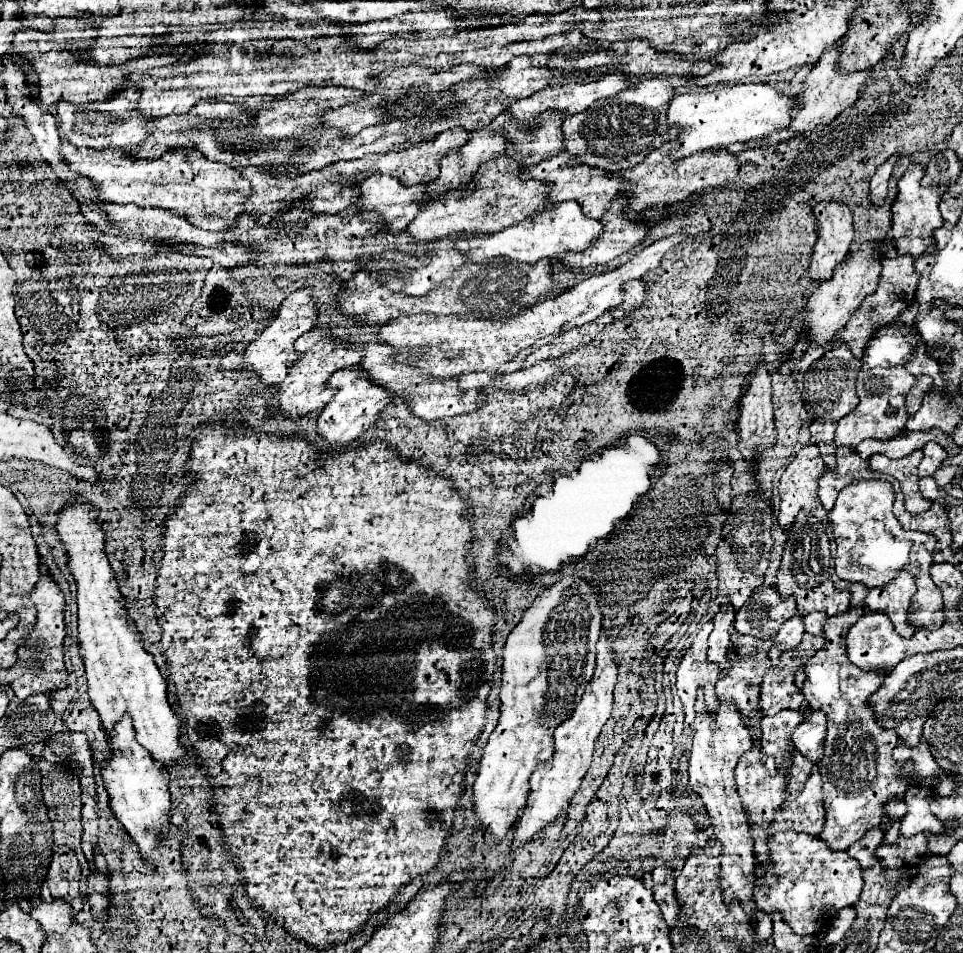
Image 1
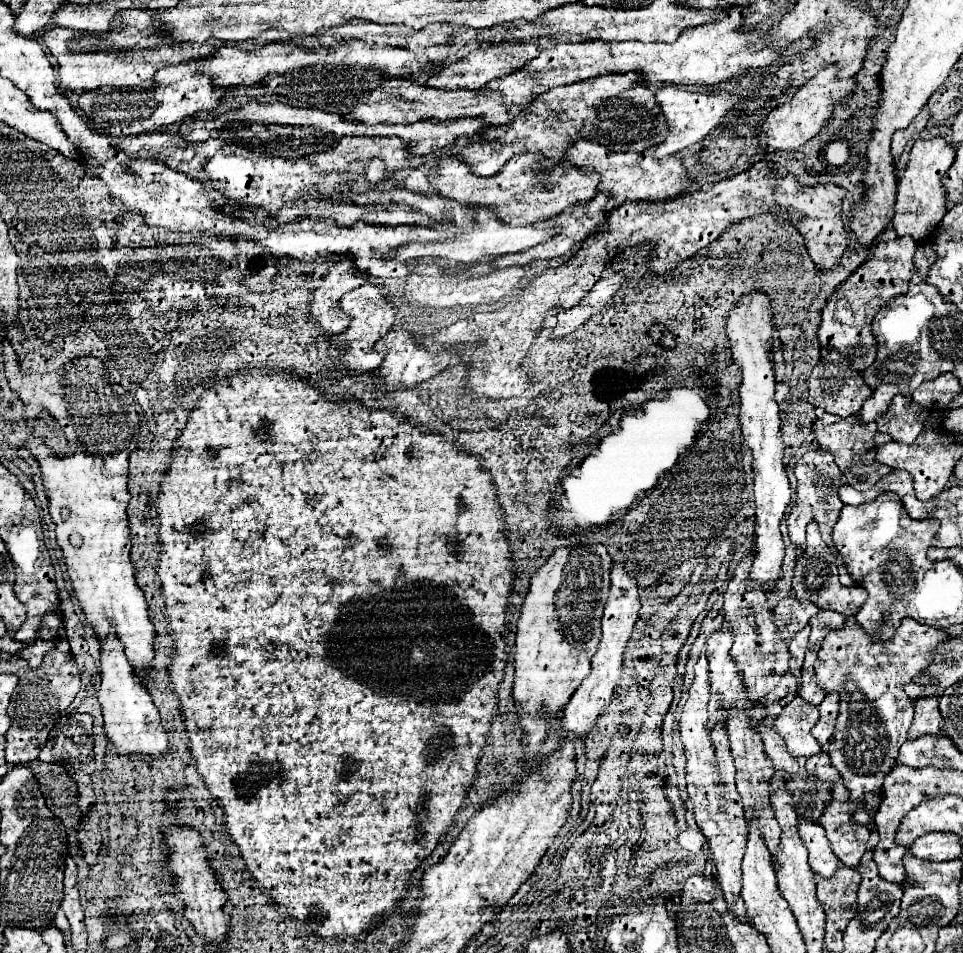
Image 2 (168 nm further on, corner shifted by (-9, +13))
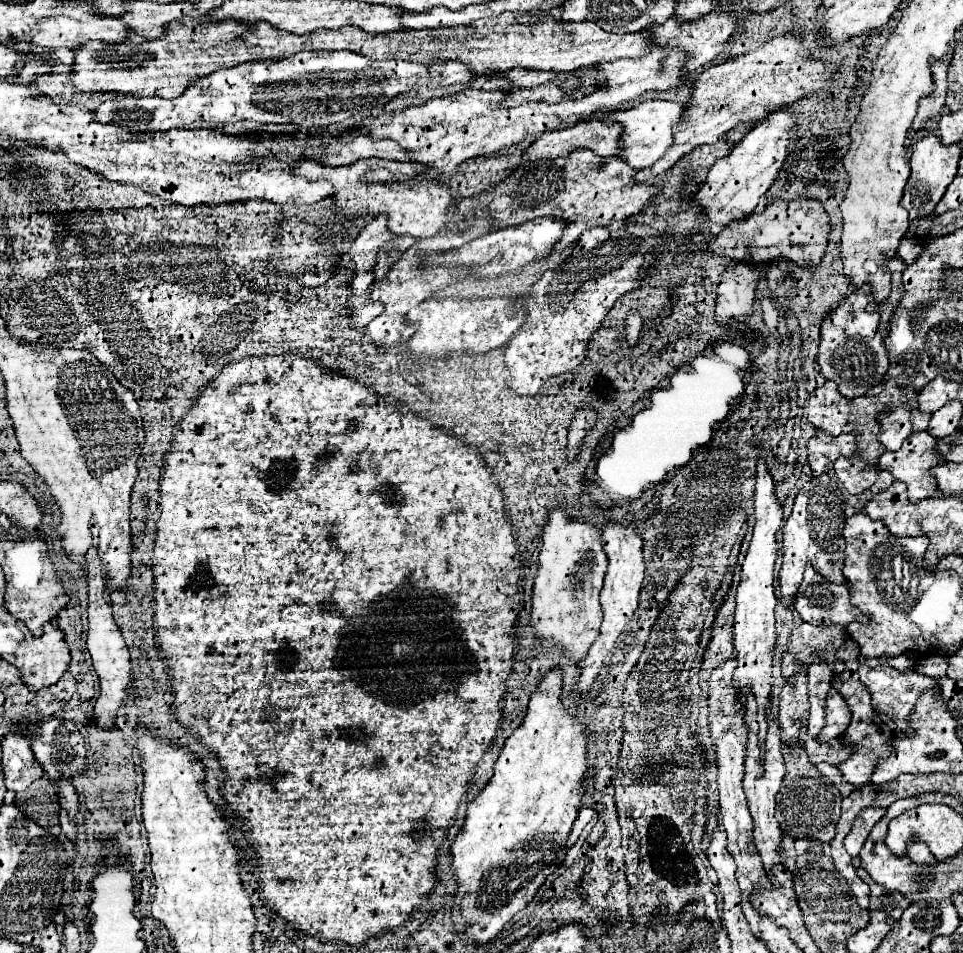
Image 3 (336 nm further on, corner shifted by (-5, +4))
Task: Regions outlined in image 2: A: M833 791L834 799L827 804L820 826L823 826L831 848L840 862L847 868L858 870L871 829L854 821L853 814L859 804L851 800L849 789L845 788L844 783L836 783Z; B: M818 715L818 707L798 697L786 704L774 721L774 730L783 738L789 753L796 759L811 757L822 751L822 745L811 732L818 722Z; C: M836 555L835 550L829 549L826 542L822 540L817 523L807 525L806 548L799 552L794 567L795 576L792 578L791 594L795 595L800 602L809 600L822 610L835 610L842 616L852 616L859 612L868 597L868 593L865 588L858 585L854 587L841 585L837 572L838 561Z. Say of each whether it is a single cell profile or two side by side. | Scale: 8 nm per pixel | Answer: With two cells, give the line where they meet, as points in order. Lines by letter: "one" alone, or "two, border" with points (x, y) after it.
A: one
B: one
C: one

